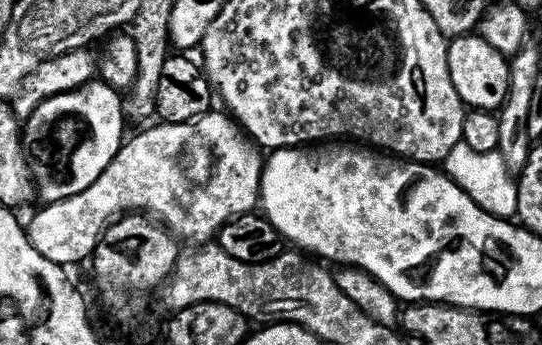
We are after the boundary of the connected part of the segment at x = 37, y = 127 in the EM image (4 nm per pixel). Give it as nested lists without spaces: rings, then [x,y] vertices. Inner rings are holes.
[[[90,81],[80,89],[61,93],[65,99],[57,99],[53,95],[53,103],[42,100],[45,107],[41,107],[37,115],[32,112],[29,114],[33,118],[33,123],[27,119],[23,123],[23,139],[28,150],[32,152],[31,166],[35,172],[35,191],[39,199],[42,199],[40,202],[45,205],[74,197],[77,193],[83,193],[89,185],[94,184],[119,153],[123,144],[121,134],[125,131],[125,115],[121,112],[121,99],[117,96],[120,94],[118,88],[110,83]]]

